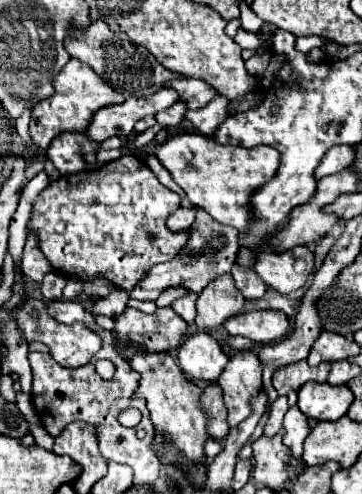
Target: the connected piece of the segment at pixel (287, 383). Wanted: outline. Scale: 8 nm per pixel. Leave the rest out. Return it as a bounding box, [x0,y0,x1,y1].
[272,361,330,395]

